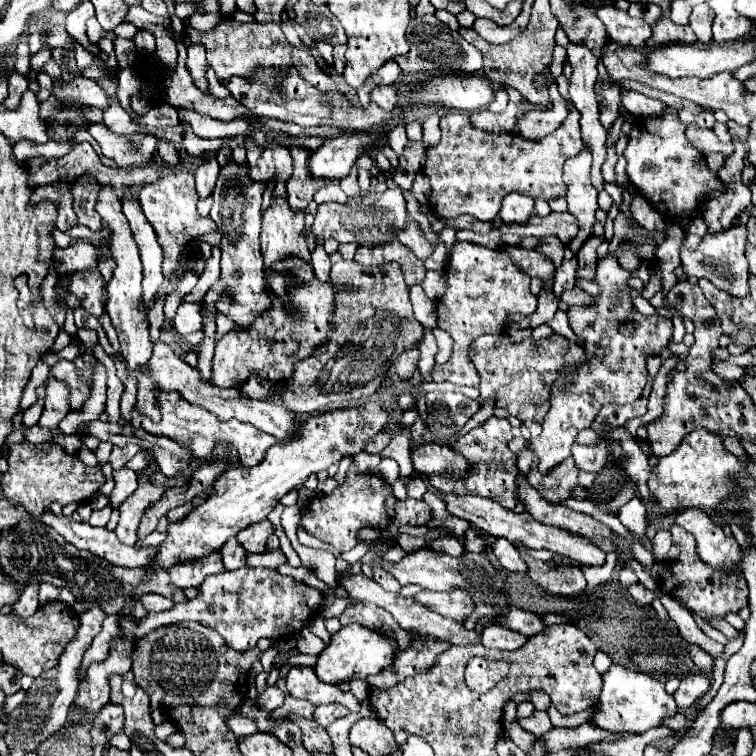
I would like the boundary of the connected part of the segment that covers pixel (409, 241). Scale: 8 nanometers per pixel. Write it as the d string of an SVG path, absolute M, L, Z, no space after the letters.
M407 218L405 228L397 230L395 236L397 236L397 240L399 240L401 244L409 246L409 248L415 252L415 256L419 256L421 260L425 260L425 258L433 252L433 246L425 240L421 228L413 222L413 218Z

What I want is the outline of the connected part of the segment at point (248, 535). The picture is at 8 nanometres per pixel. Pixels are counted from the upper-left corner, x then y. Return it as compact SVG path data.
M265 518L239 532L237 540L243 544L243 548L247 548L247 552L265 552L265 542L273 532L275 532L273 524Z

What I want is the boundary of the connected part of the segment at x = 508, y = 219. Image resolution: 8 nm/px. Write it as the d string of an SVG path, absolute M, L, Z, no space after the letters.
M507 194L503 198L501 206L501 220L505 224L523 224L533 216L533 200L529 196L519 196L519 194Z

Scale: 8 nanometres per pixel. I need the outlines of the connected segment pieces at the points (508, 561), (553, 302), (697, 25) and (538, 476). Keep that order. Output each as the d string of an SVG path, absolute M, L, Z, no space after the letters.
M495 538L495 544L491 546L493 554L497 556L499 564L507 570L517 570L517 572L525 572L527 566L525 562L519 558L515 546L509 542L509 540L503 540L503 538Z
M541 288L541 292L539 292L539 306L537 306L535 314L529 318L531 328L547 324L553 318L553 314L557 312L557 304L559 304L559 300L553 294L553 290L551 288Z
M699 4L691 10L689 26L701 42L707 42L711 38L711 18L713 16L711 16L711 10L707 8L707 4Z
M569 456L569 460L563 460L549 472L539 472L537 462L533 462L531 470L527 472L529 484L549 502L559 502L571 496L571 490L577 486L577 466L575 460Z

